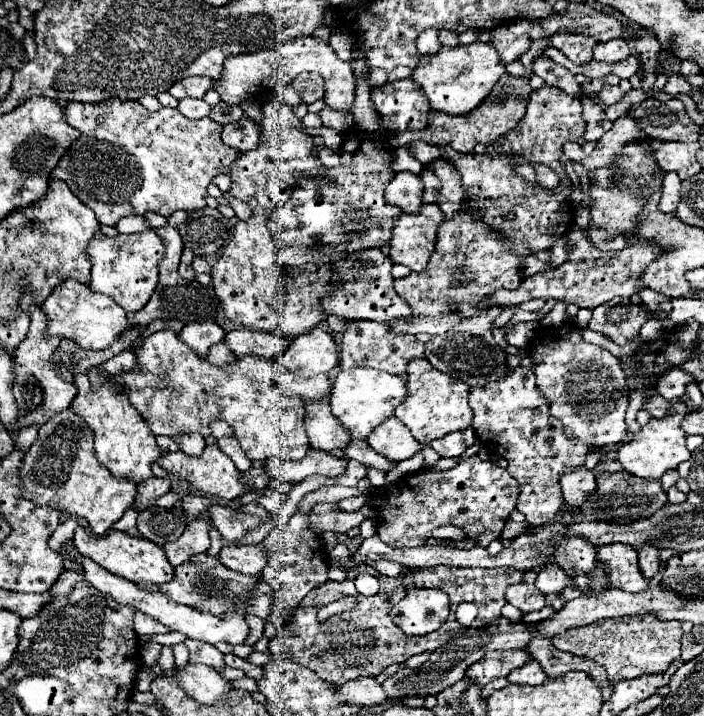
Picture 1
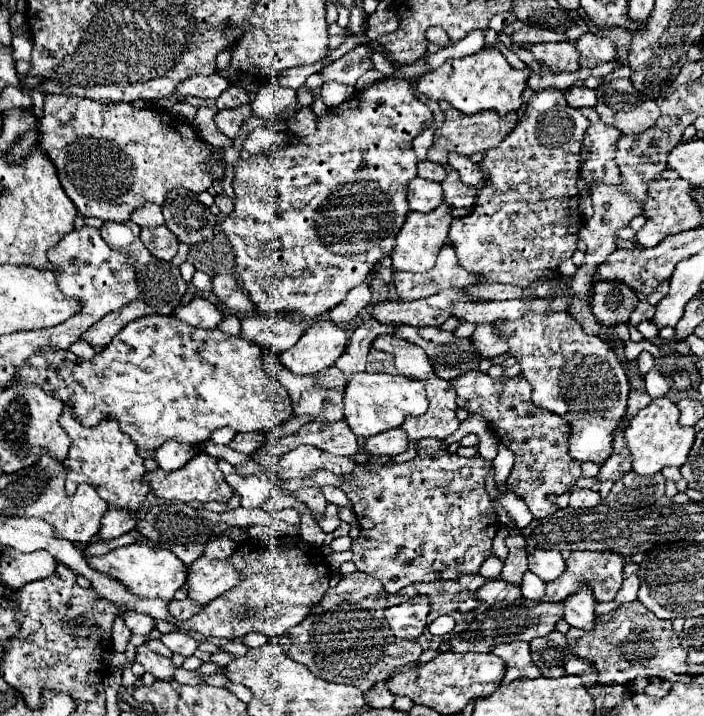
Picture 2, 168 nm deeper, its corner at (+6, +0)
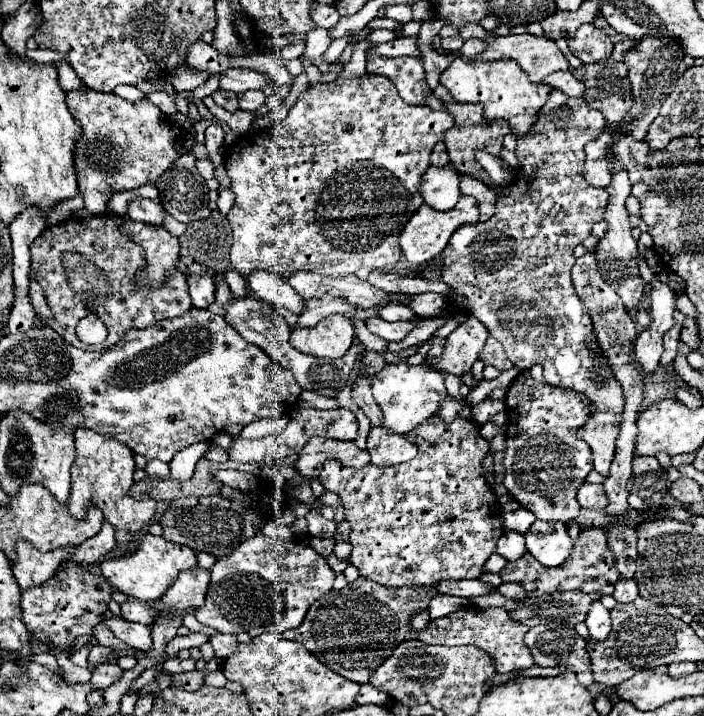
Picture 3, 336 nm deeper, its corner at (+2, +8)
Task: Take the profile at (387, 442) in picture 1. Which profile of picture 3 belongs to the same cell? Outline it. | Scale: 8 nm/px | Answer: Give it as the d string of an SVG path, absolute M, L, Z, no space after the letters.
M372 428L368 434L366 450L376 466L394 466L412 460L418 454L418 446L406 436L388 432L386 428Z

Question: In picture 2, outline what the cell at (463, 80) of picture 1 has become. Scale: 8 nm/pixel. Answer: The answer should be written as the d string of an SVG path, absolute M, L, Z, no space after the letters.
M480 50L478 54L446 60L440 68L418 78L418 92L426 94L430 100L444 100L452 104L462 114L476 114L482 110L494 110L500 116L518 112L524 104L522 92L528 88L528 70L514 70L502 52Z

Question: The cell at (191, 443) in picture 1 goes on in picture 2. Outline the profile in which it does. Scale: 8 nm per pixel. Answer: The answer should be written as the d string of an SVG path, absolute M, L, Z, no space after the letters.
M166 442L162 448L154 452L154 460L160 470L176 470L182 468L186 462L190 462L198 454L198 446L178 444L178 442Z

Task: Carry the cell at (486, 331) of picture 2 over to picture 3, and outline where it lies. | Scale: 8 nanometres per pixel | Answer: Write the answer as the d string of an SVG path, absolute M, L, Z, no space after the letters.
M470 316L448 336L448 352L444 352L440 360L428 358L428 364L438 366L438 370L442 372L462 376L464 372L470 372L472 364L480 358L488 336L488 328L480 320Z

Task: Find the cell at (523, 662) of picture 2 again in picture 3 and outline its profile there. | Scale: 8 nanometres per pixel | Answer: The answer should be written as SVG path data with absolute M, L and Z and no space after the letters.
M466 608L454 614L448 614L444 618L436 618L430 622L428 630L420 632L418 638L424 644L432 644L432 646L460 646L460 644L472 644L478 646L482 650L486 650L494 660L496 660L496 670L498 674L508 674L508 672L516 672L516 670L526 670L534 666L534 658L528 650L528 646L524 644L524 634L528 632L528 626L522 626L518 622L514 622L506 610L502 608Z

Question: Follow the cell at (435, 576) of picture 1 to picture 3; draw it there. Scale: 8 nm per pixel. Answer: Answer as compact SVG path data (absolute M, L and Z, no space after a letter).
M358 576L346 588L332 590L332 592L328 592L328 596L322 596L320 600L316 600L316 604L312 604L306 618L302 620L302 624L294 630L288 630L282 636L302 642L308 648L308 652L312 652L324 666L328 666L336 674L340 674L348 680L366 684L370 680L370 674L374 672L374 668L378 668L394 652L394 648L412 634L412 628L410 628L412 614L416 614L418 610L428 610L430 600L438 594L440 592L432 586L428 586L428 588L426 586L388 588L388 586L380 586L380 584L370 582L368 578Z

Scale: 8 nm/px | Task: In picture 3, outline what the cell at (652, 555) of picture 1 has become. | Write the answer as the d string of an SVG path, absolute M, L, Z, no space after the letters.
M620 578L616 582L616 590L612 594L616 598L616 602L632 602L638 596L638 584L634 578Z

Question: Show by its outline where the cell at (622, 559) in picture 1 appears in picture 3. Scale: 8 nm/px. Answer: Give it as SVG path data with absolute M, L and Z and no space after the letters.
M600 530L592 532L580 532L570 558L558 566L558 568L544 568L540 562L536 562L528 552L524 558L516 562L508 562L506 568L500 572L504 582L520 582L526 590L526 594L532 596L542 596L542 594L554 594L562 590L582 590L582 592L598 592L598 594L612 594L614 584L620 578L620 572L616 570L616 560L612 556L612 550L608 546L606 534Z

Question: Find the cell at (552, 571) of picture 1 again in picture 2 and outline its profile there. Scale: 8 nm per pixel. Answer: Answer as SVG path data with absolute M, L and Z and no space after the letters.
M534 550L528 554L528 568L544 582L556 580L564 572L564 558L556 550Z

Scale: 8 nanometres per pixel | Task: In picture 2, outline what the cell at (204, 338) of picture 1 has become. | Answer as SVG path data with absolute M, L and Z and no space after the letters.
M194 296L190 300L190 304L186 306L178 306L174 310L174 316L180 318L182 322L190 324L190 326L196 326L196 328L216 328L218 322L222 320L222 312L206 298L202 296Z

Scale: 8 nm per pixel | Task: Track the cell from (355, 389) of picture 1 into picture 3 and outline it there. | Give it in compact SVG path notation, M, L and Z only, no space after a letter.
M386 364L376 376L372 376L372 394L378 408L382 410L382 426L396 434L408 434L414 426L418 426L436 412L438 402L448 392L442 374L434 372L426 364Z

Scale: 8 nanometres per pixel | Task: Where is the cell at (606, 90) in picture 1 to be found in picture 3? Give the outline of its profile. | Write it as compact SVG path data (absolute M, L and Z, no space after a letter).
M556 72L556 74L548 76L548 80L544 80L544 82L554 88L560 88L570 98L584 98L584 94L586 94L586 84L576 80L570 72Z

